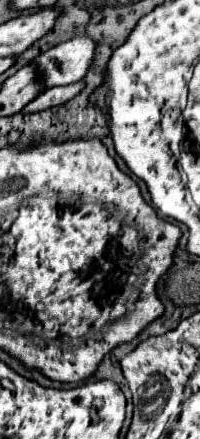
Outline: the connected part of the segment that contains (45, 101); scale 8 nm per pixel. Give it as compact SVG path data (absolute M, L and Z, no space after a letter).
M78 81L78 83L66 85L66 87L46 89L44 93L40 93L40 97L36 97L30 105L26 105L22 113L38 113L38 111L50 109L50 107L56 107L56 105L64 105L64 103L68 103L72 97L76 97L76 95L84 89L84 85L86 85L84 81Z

